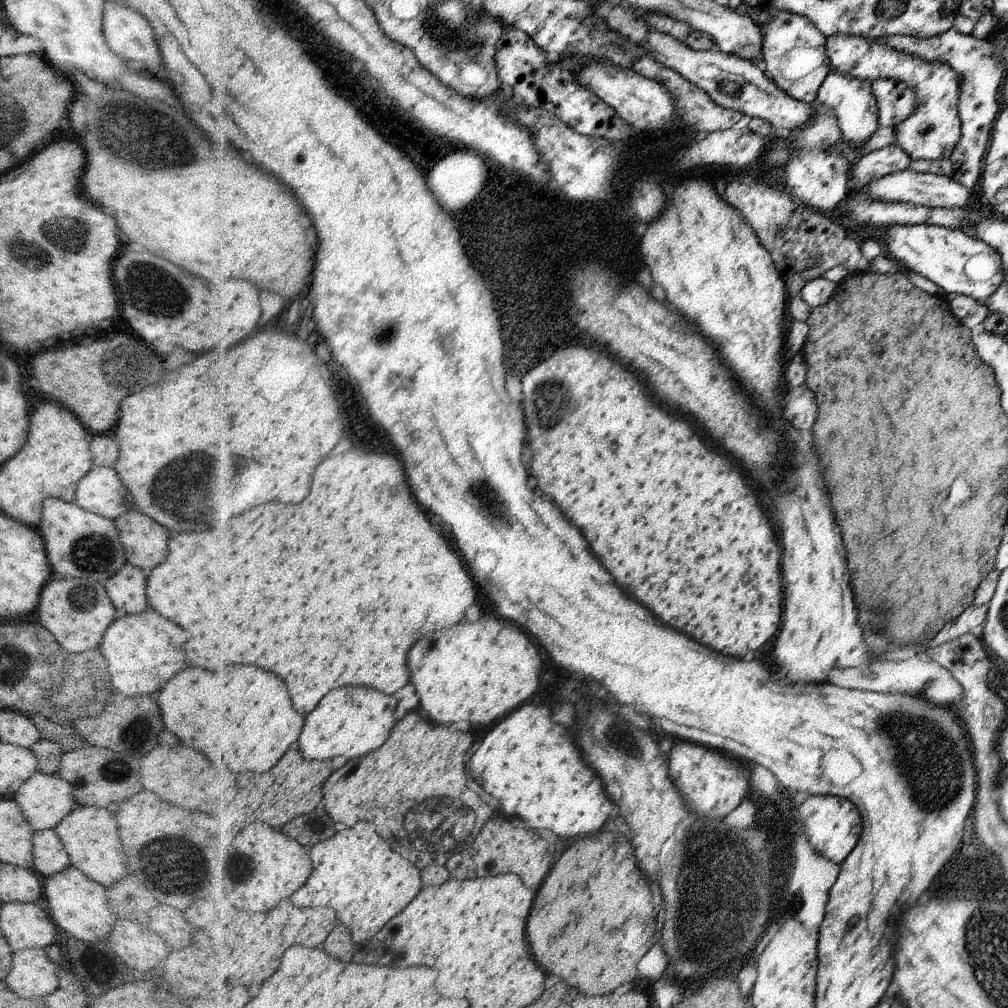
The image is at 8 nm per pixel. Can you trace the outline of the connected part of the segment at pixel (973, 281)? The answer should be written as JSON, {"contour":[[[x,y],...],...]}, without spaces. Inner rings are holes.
{"contour":[[[926,224],[908,227],[895,225],[894,227],[886,226],[886,228],[888,233],[886,233],[886,240],[883,243],[885,254],[897,262],[904,263],[905,267],[910,271],[935,282],[947,293],[965,295],[974,298],[974,300],[990,299],[1000,289],[1002,282],[1004,282],[1003,258],[1000,257],[998,250],[973,237],[964,228],[940,227]]]}

